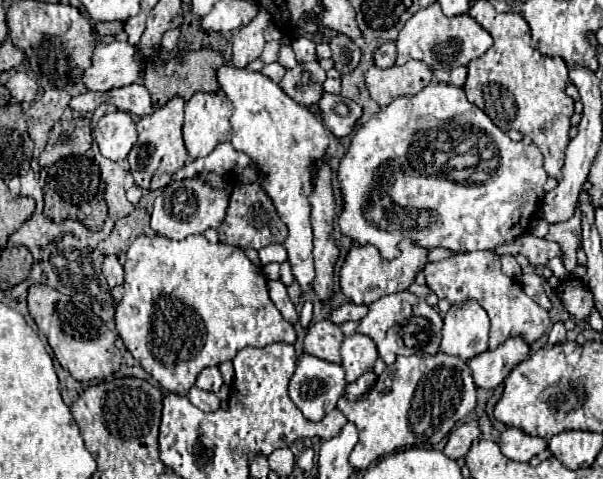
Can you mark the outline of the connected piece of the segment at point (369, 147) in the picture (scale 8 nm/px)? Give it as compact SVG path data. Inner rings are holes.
M431 82L415 96L395 98L389 106L371 116L369 122L361 124L351 138L349 150L337 170L339 188L343 192L339 230L343 236L355 240L357 246L375 246L385 260L399 256L399 242L403 238L409 238L427 250L437 246L453 252L493 250L527 232L529 218L531 214L537 216L539 202L545 196L545 178L541 152L533 142L513 142L489 120L485 112L465 98L463 88ZM457 124L473 128L471 138L467 136L467 140L475 142L473 148L477 146L479 134L489 138L493 156L501 156L501 168L497 168L497 172L493 172L491 158L483 160L481 154L475 156L471 152L467 156L471 156L473 172L465 172L465 176L433 172L433 164L427 164L425 172L409 172L409 168L405 168L405 164L409 164L409 144L413 144L413 136L417 136L421 128L457 128ZM377 184L385 184L385 196L389 196L397 208L429 212L429 226L381 228L381 224L373 224L373 220L365 216L365 208L369 208L369 200L377 200L377 196L381 196L381 188L377 188Z

